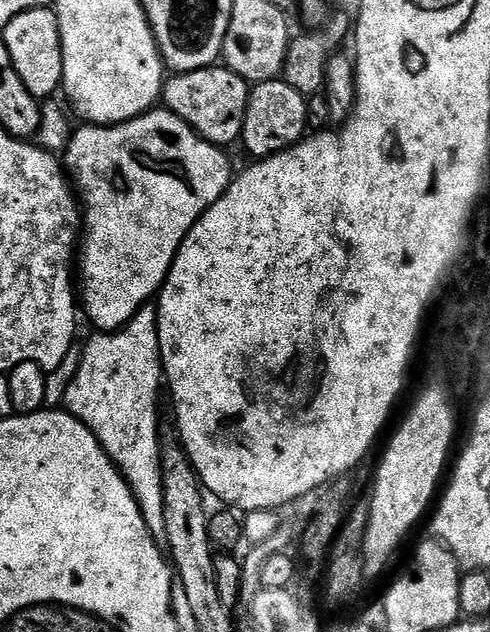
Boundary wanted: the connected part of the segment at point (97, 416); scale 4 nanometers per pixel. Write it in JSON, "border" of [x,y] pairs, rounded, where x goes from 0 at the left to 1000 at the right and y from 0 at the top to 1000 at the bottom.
{"border":[[[316,479],[292,481],[263,513],[233,525],[198,524],[196,532],[180,538],[171,559],[163,563],[163,578],[131,620],[129,644],[159,668],[178,674],[208,712],[237,734],[253,752],[253,761],[269,772],[278,793],[286,797],[290,820],[312,848],[327,851],[335,845],[335,796],[331,794],[331,750],[327,748],[327,658],[318,653],[318,638],[331,620],[331,578],[327,573],[327,530],[318,508]]]}

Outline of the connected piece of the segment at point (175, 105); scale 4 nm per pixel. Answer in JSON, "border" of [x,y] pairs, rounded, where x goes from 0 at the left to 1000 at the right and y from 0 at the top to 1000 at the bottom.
{"border":[[[435,104],[345,119],[335,128],[333,169],[380,193],[414,222],[467,231],[492,220],[490,207],[502,187],[510,134],[467,108]]]}

